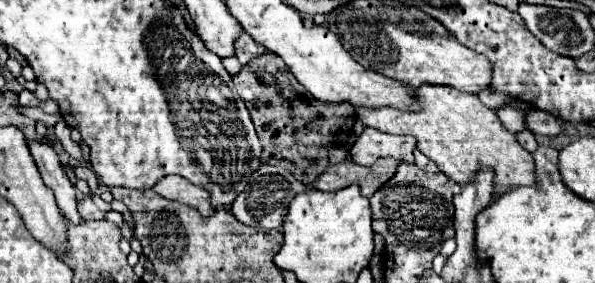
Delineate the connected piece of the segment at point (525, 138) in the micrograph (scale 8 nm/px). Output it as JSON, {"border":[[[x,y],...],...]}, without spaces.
{"border":[[[521,131],[517,133],[517,141],[523,149],[527,149],[529,153],[533,153],[537,149],[537,141],[535,141],[535,135],[531,131]]]}

